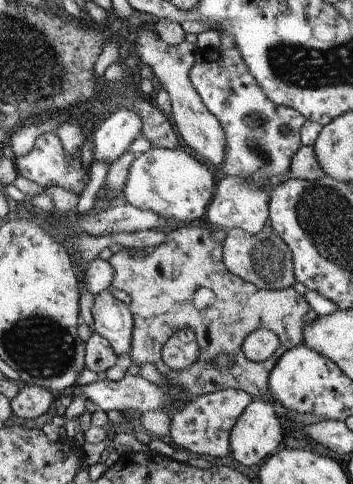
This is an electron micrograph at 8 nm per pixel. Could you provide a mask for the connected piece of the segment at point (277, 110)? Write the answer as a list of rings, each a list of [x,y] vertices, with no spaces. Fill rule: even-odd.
[[[236,47],[229,49],[197,49],[193,52],[192,67],[188,79],[198,93],[204,107],[216,118],[224,134],[224,163],[217,169],[224,175],[266,182],[274,175],[287,175],[288,165],[294,152],[301,146],[299,129],[304,117],[298,111],[284,106],[275,106],[258,87],[254,77],[248,73]]]

